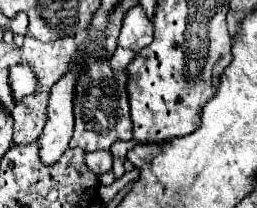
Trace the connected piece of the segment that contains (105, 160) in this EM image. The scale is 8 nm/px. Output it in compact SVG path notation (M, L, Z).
M94 151L86 155L86 165L96 173L102 175L112 169L112 153L110 151Z

